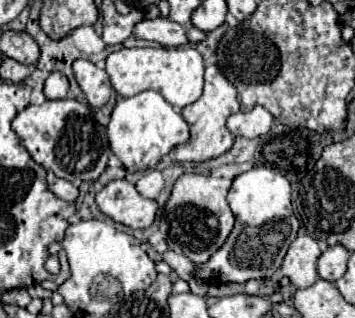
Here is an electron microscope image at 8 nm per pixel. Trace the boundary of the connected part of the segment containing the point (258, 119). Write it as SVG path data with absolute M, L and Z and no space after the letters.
M256 105L248 113L234 113L228 117L228 129L232 135L242 135L242 137L262 137L270 131L274 117L270 111L264 107Z

